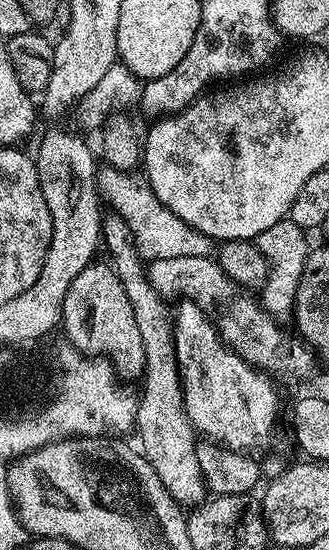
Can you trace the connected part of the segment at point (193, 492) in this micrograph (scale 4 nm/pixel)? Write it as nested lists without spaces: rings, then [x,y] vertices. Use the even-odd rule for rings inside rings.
[[[108,213],[102,219],[102,243],[107,248],[110,265],[123,284],[127,300],[131,303],[135,324],[144,344],[143,392],[137,405],[137,425],[140,449],[156,474],[167,488],[167,492],[182,504],[200,504],[206,501],[205,476],[199,468],[197,447],[199,438],[190,422],[185,406],[185,395],[178,370],[174,340],[174,315],[168,301],[157,293],[151,284],[148,271],[134,244],[126,221],[117,214]]]

